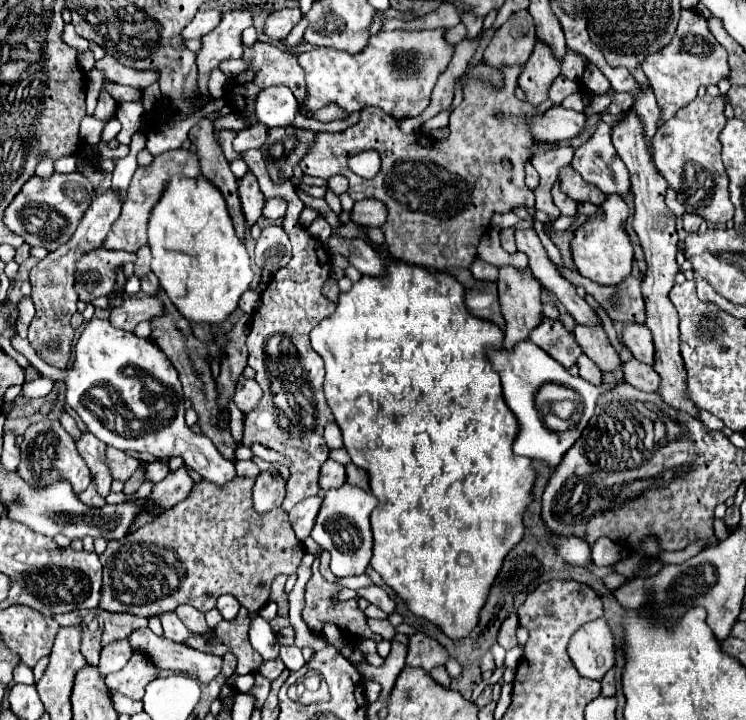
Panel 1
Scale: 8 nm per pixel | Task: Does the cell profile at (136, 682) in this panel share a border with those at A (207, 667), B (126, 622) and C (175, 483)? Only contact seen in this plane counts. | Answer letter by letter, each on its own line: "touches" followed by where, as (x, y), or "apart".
A: touches (147, 659)
B: apart
C: apart

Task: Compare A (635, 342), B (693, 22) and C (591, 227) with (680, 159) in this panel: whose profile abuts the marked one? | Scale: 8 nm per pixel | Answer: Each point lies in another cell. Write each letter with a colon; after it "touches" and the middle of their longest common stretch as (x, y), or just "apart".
A: apart
B: touches (677, 111)
C: apart

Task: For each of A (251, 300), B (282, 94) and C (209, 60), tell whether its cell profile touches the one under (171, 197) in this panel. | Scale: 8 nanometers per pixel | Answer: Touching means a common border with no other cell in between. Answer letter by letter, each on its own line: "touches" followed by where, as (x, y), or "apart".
A: touches (241, 296)
B: apart
C: apart

